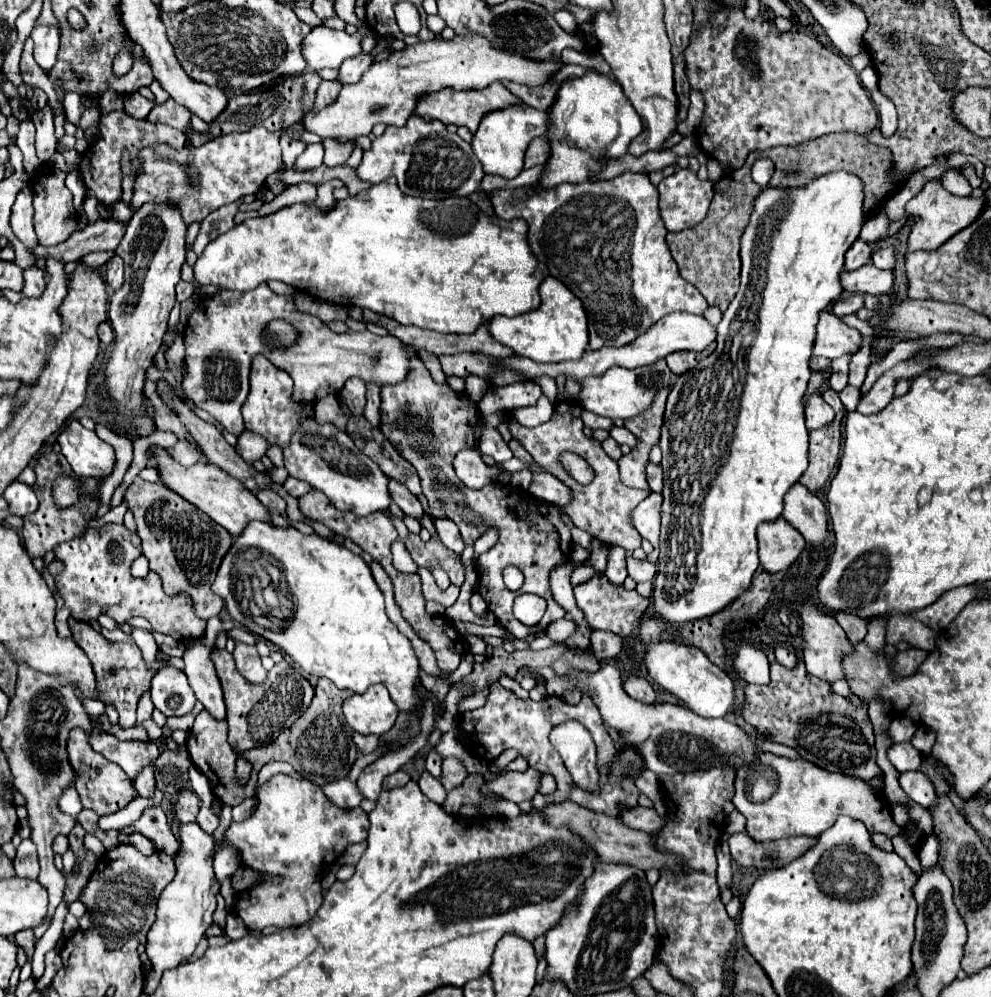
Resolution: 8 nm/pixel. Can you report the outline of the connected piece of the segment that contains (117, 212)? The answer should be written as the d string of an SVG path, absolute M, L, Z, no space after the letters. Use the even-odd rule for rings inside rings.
M123 200L119 202L119 204L115 204L115 208L113 208L113 214L111 214L115 220L119 220L119 222L123 222L123 224L127 224L129 220L131 220L131 208L127 206L127 204L123 204Z

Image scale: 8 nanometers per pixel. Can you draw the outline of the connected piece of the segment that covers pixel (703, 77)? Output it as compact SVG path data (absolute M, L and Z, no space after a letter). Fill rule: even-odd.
M743 10L713 16L699 34L693 34L685 50L685 62L691 88L701 90L705 96L705 114L699 130L701 150L733 168L743 166L753 150L769 150L779 144L793 146L831 132L865 134L877 126L875 104L861 86L859 74L843 56L803 32L779 32L761 18L749 22Z

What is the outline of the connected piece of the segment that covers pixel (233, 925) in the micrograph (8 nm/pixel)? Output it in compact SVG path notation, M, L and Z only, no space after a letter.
M229 912L229 916L227 916L227 936L229 938L243 938L245 934L247 934L247 926L243 924L243 920L237 916L237 914L233 914L233 912Z

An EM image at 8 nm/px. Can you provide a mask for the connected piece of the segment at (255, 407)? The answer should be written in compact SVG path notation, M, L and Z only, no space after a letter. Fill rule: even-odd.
M257 354L253 358L249 382L251 382L249 396L241 408L245 430L263 436L269 446L277 444L281 448L287 448L291 442L291 436L301 426L301 420L311 416L313 404L311 402L295 402L291 396L291 392L293 392L291 376L287 372L283 372L281 368L275 368L265 356Z

